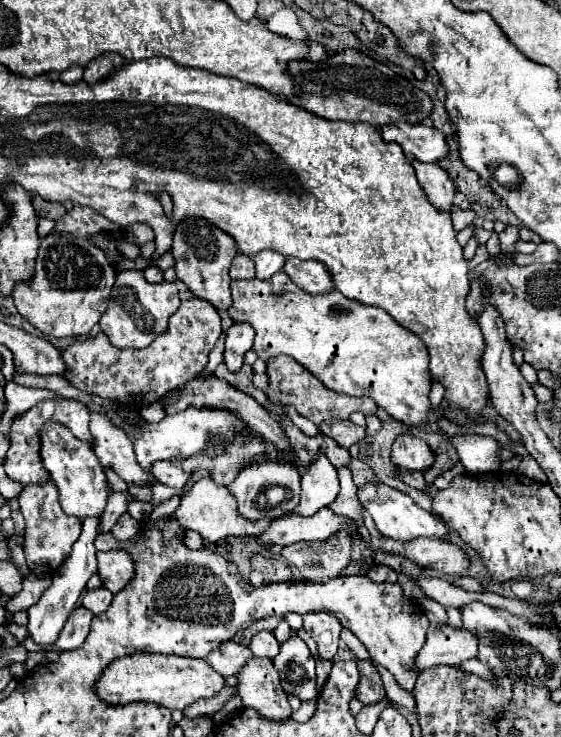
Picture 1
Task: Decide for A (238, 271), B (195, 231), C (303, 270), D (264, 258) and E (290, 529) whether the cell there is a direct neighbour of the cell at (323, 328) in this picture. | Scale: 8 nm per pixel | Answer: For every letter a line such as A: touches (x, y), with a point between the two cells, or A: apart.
A: touches (243, 279)
B: touches (231, 295)
C: touches (302, 288)
D: touches (269, 276)
E: apart

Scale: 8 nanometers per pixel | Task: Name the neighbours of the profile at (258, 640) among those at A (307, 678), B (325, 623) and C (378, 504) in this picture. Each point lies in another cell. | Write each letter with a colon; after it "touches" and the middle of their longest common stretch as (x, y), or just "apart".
A: touches (278, 651)
B: apart
C: apart

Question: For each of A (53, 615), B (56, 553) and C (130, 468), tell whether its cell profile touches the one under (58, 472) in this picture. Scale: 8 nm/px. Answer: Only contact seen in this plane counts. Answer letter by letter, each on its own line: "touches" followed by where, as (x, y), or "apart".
A: touches (91, 516)
B: touches (60, 503)
C: touches (96, 456)

